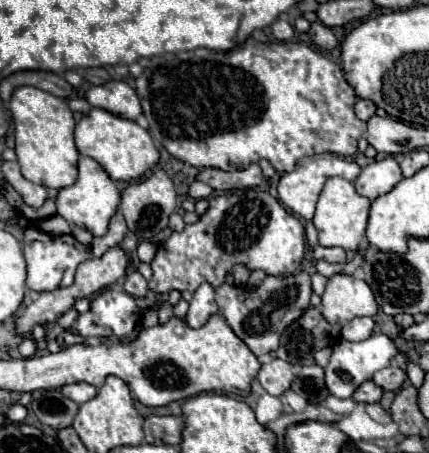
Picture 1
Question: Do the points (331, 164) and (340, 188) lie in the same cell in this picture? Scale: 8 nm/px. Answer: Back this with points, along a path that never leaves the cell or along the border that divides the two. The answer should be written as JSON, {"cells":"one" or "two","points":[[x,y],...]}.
{"cells":"two","points":[[318,244],[318,233],[317,228],[313,225],[313,217],[327,179],[339,176],[344,177],[347,181],[354,182]]}

